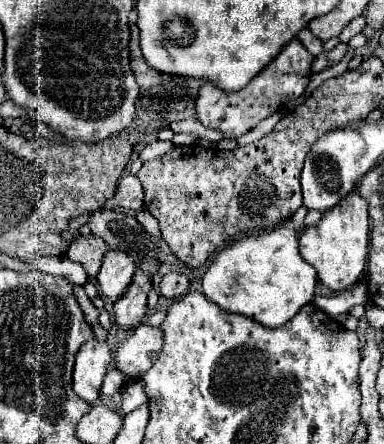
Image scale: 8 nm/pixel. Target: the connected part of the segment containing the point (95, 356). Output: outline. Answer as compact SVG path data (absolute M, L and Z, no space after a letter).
M98 339L84 343L84 347L78 351L72 389L86 403L92 405L98 399L100 385L102 385L104 373L108 371L110 361L112 361L110 347L106 343L100 343Z

